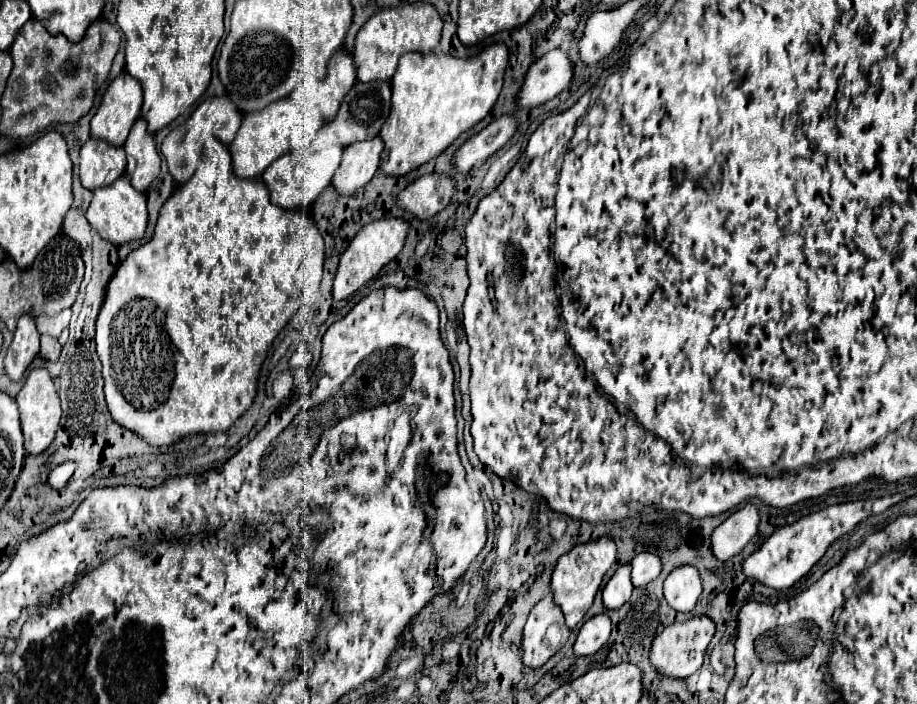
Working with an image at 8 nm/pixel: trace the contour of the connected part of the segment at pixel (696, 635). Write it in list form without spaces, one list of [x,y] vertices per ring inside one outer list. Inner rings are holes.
[[[691,618],[685,622],[675,622],[673,626],[667,626],[655,640],[649,652],[649,662],[657,670],[659,678],[669,680],[687,680],[693,676],[705,658],[705,650],[715,634],[715,624],[709,618]]]

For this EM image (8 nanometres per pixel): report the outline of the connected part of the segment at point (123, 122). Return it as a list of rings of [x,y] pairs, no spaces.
[[[121,72],[103,94],[101,106],[91,120],[91,136],[123,146],[133,122],[139,118],[141,102],[141,84],[127,72]]]

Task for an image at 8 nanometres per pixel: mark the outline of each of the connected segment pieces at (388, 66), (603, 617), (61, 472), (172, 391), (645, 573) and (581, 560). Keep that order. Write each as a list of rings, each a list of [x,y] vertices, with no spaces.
[[[413,2],[401,6],[387,6],[373,14],[355,38],[355,52],[353,60],[357,64],[357,80],[371,82],[371,80],[391,80],[399,58],[407,52],[421,52],[429,54],[435,52],[441,40],[441,16],[429,2]]]
[[[599,614],[595,618],[589,618],[577,634],[573,654],[575,656],[595,654],[607,642],[609,634],[611,634],[611,620],[607,614]]]
[[[63,462],[59,466],[55,466],[47,478],[47,484],[53,488],[53,490],[61,490],[67,486],[67,482],[71,480],[75,472],[75,464],[73,462]]]
[[[211,138],[205,148],[201,162],[195,170],[195,174],[179,186],[173,196],[163,204],[159,222],[155,226],[153,238],[133,250],[117,268],[115,276],[111,278],[107,286],[107,300],[101,306],[99,318],[97,318],[97,356],[103,364],[103,380],[105,380],[105,400],[107,408],[115,422],[121,426],[137,432],[141,438],[145,438],[153,446],[167,446],[177,442],[183,436],[189,434],[207,434],[207,432],[227,432],[237,418],[241,418],[247,408],[251,406],[255,392],[257,392],[257,376],[261,370],[261,364],[267,356],[267,350],[275,336],[287,326],[287,322],[293,318],[293,314],[301,308],[303,298],[313,296],[319,290],[321,274],[323,274],[323,256],[325,246],[323,238],[311,220],[297,212],[297,210],[283,210],[279,206],[273,206],[269,200],[269,190],[265,184],[251,186],[250,180],[242,180],[233,174],[231,166],[231,154],[223,142],[217,142],[217,138]]]
[[[649,552],[639,554],[631,562],[631,582],[635,588],[645,588],[659,576],[659,572],[661,572],[661,562],[657,562],[657,556]]]
[[[597,538],[597,540],[591,540],[589,544],[575,546],[573,550],[569,550],[557,560],[557,566],[551,576],[551,594],[553,594],[553,602],[561,608],[565,616],[565,624],[571,630],[583,620],[585,612],[591,608],[605,572],[615,562],[615,552],[617,548],[609,538]]]

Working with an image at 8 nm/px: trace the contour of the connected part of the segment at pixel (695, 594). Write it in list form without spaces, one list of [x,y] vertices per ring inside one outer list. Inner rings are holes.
[[[681,566],[665,580],[665,600],[675,612],[691,612],[701,596],[701,580],[693,566]]]

